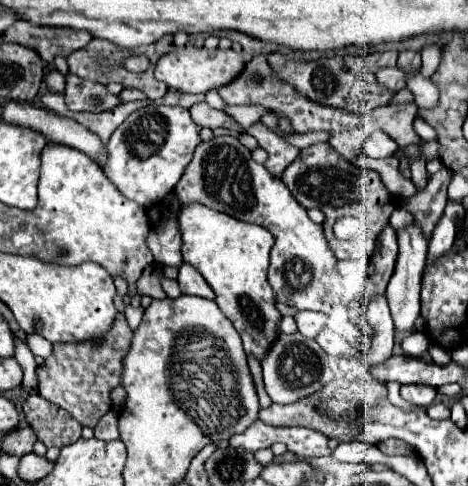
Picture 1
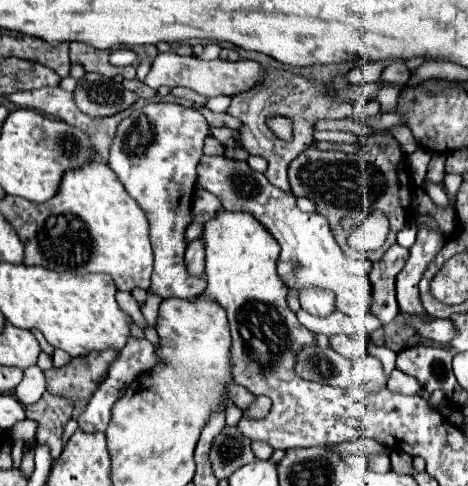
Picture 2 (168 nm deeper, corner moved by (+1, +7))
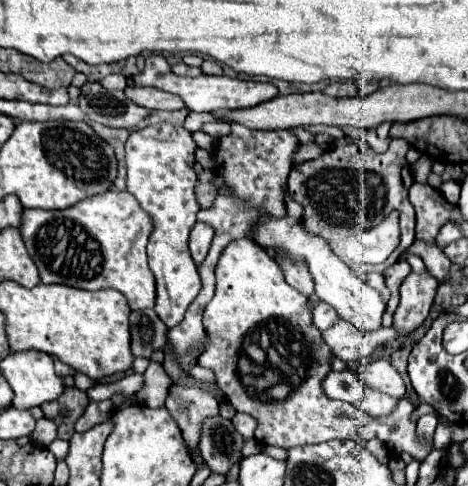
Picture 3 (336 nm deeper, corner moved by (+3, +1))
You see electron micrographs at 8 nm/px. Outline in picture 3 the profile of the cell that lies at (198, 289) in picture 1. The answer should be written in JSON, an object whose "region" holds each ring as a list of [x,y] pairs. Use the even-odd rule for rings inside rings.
{"region":[[[204,222],[194,224],[194,228],[190,232],[190,238],[188,238],[188,244],[190,244],[190,252],[192,252],[192,258],[194,258],[196,264],[200,264],[206,258],[212,238],[214,238],[212,226],[204,226]]]}

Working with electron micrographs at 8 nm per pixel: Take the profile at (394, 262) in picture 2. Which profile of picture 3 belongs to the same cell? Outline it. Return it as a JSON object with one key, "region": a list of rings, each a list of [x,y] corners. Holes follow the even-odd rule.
{"region":[[[398,260],[396,264],[392,264],[392,266],[384,272],[386,286],[392,290],[392,298],[390,298],[388,306],[386,306],[388,312],[394,312],[394,310],[396,310],[398,300],[400,300],[400,296],[398,296],[398,288],[400,288],[402,280],[404,280],[408,274],[410,274],[410,264],[408,264],[406,260]]]}

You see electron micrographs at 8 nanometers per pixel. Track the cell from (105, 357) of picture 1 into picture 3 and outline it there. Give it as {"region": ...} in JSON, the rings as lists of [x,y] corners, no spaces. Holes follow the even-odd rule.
{"region":[[[66,388],[66,392],[58,400],[44,404],[42,410],[44,410],[44,416],[50,420],[54,420],[58,414],[62,414],[62,424],[58,428],[58,436],[62,440],[70,440],[74,434],[74,424],[86,410],[88,402],[90,402],[88,396],[84,392],[80,392],[78,388]]]}

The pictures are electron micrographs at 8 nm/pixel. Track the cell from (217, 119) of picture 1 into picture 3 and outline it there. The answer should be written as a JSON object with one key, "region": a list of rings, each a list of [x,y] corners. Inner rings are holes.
{"region":[[[212,122],[212,124],[202,126],[202,132],[206,132],[208,136],[212,136],[212,138],[218,140],[218,138],[230,134],[230,124],[226,124],[226,122]]]}

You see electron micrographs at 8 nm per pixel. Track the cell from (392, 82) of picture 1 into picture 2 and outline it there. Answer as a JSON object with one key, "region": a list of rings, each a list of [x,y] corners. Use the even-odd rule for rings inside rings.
{"region":[[[388,84],[388,88],[380,88],[378,102],[382,106],[382,112],[392,112],[396,108],[398,96],[400,96],[400,88],[396,84]]]}

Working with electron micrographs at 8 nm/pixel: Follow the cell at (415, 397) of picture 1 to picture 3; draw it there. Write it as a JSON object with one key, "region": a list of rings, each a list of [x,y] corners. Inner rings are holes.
{"region":[[[374,360],[374,362],[364,362],[358,368],[358,378],[364,386],[384,392],[392,398],[402,398],[406,394],[406,386],[404,380],[400,378],[400,374],[396,372],[396,368],[388,362],[388,360]]]}

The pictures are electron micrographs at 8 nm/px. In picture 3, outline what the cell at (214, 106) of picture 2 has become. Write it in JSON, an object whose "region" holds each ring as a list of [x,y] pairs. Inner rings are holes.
{"region":[[[190,112],[186,122],[184,122],[184,128],[190,130],[192,134],[198,132],[202,128],[202,124],[206,122],[214,122],[214,114],[208,114],[208,112]]]}

